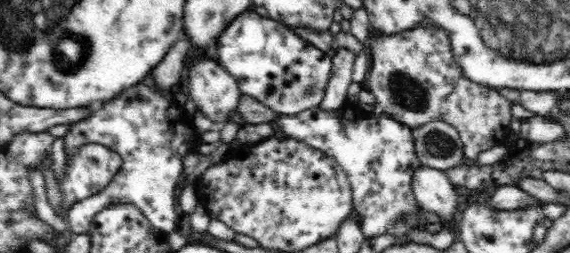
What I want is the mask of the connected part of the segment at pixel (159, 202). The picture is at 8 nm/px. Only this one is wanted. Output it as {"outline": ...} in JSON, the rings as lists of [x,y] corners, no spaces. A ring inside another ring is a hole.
{"outline":[[[136,84],[132,89],[125,89],[120,92],[114,99],[108,100],[92,109],[92,113],[80,121],[71,122],[68,125],[68,133],[64,135],[64,151],[66,155],[72,159],[77,149],[86,144],[102,144],[116,153],[122,158],[121,168],[114,175],[114,179],[110,181],[106,187],[100,192],[74,203],[67,211],[66,221],[70,225],[72,231],[76,234],[88,234],[90,225],[94,215],[100,213],[102,209],[116,205],[116,203],[132,203],[148,221],[162,232],[172,232],[176,229],[176,185],[180,183],[180,177],[184,171],[182,159],[190,153],[188,145],[182,141],[182,107],[178,107],[176,103],[172,103],[170,99],[162,97],[162,93],[152,91],[146,85]]]}

